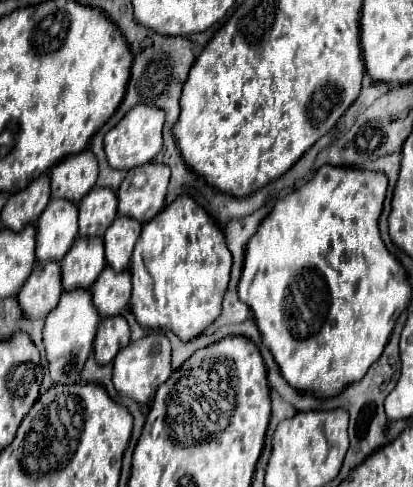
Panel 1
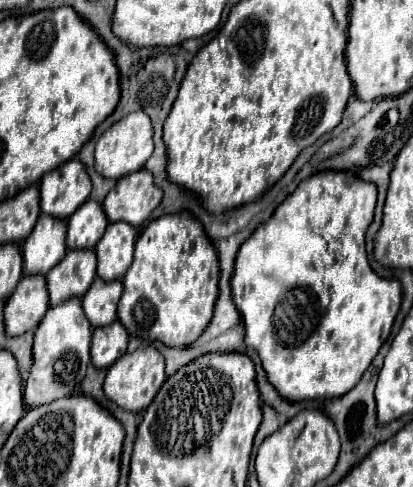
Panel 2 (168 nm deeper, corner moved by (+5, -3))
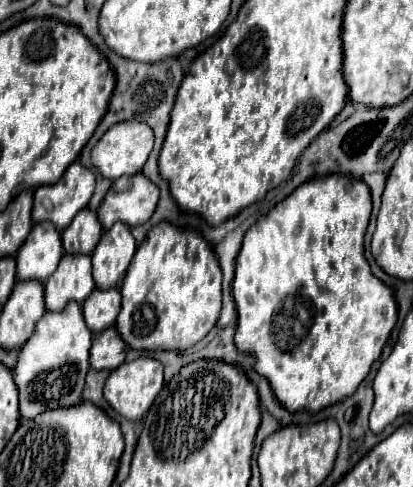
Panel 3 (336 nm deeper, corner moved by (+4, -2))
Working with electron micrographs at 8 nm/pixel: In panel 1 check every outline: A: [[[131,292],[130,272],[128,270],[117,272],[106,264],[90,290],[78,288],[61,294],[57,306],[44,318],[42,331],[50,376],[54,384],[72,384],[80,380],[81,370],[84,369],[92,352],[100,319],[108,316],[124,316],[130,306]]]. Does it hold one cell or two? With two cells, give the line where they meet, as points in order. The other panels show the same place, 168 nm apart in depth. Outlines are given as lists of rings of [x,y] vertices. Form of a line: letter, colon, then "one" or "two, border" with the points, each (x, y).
A: two, border (90, 290), (89, 295), (93, 306), (102, 317)

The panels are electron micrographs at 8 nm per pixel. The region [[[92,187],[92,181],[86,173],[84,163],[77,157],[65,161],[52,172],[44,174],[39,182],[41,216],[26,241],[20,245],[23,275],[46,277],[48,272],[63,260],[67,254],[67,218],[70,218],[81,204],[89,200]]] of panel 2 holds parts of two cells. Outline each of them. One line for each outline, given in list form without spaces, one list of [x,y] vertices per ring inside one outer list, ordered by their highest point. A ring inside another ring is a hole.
[[[79,158],[65,161],[44,174],[39,182],[41,214],[67,221],[81,204],[89,200],[92,187],[91,178]]]
[[[41,214],[21,247],[23,275],[47,276],[67,254],[67,221]]]

